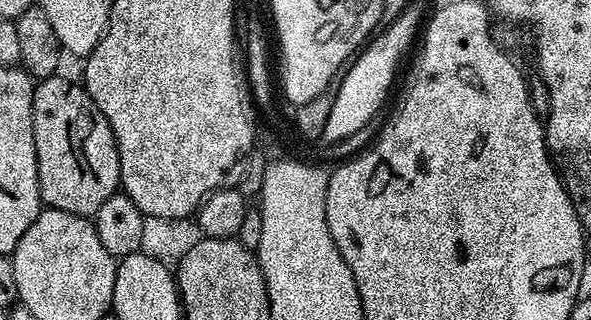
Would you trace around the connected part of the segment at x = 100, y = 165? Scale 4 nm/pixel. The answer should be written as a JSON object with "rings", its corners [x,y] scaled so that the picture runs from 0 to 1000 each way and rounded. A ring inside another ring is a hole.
{"rings":[[[105,241],[73,244],[58,272],[54,425],[61,438],[68,613],[83,653],[157,675],[176,625],[201,603],[200,453],[176,350],[162,338],[144,266],[130,269]]]}

